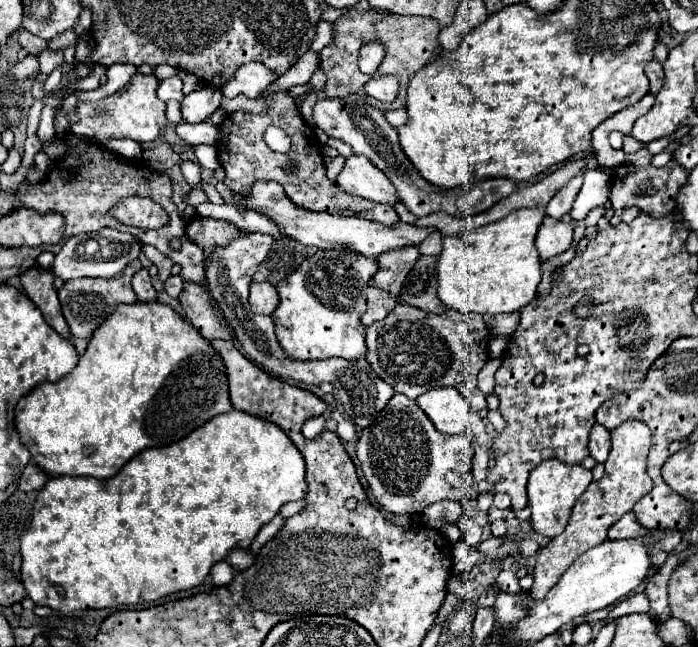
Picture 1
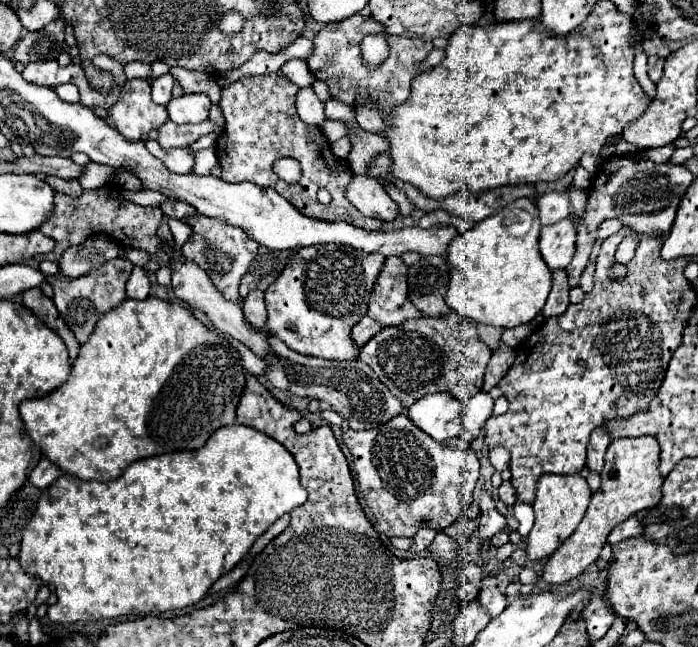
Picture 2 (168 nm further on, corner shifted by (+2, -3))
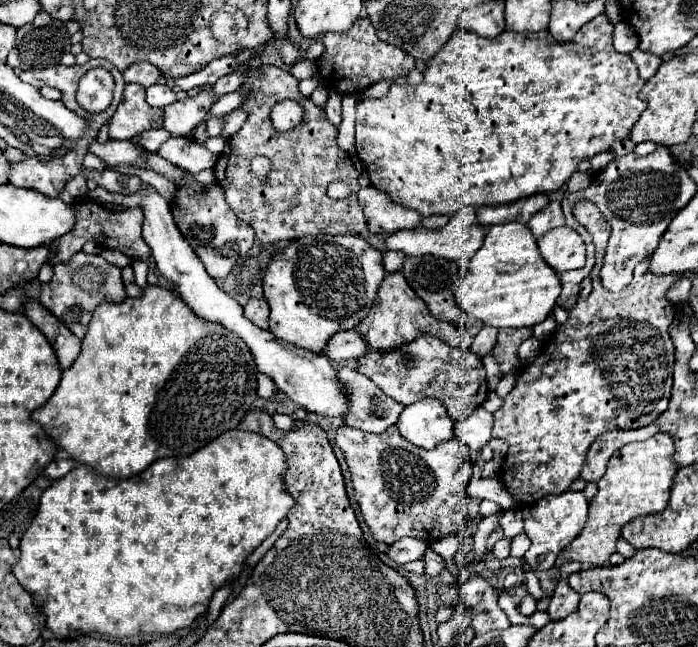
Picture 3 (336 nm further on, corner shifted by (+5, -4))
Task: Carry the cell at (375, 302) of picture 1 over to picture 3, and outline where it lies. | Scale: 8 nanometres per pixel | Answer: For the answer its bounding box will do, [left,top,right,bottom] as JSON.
[321,330,367,362]

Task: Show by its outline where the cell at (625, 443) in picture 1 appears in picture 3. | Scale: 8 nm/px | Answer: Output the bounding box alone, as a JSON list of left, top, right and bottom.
[563,432,679,566]

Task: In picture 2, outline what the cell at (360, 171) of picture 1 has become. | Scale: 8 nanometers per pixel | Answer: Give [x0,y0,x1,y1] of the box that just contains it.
[346,173,398,221]

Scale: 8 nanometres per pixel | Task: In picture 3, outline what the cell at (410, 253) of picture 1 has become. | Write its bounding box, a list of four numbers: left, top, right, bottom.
[355,272,473,352]

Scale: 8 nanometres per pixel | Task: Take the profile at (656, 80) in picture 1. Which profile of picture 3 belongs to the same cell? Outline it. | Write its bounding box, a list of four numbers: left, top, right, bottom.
[629,50,661,80]

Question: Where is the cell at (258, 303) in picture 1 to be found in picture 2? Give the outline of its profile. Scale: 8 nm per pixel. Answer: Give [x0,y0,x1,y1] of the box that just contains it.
[242,289,266,329]

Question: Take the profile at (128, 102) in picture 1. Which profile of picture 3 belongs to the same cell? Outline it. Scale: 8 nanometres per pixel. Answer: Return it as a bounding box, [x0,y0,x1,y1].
[109,84,163,140]

